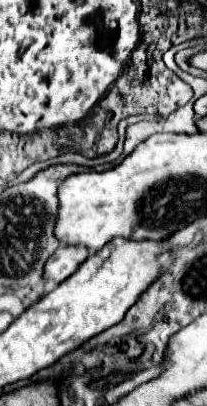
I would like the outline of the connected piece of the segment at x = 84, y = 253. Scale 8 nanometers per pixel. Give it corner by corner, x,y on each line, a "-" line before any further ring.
59,246
55,254
45,264
45,278
63,282
69,278
89,256
87,248
71,248
71,246

